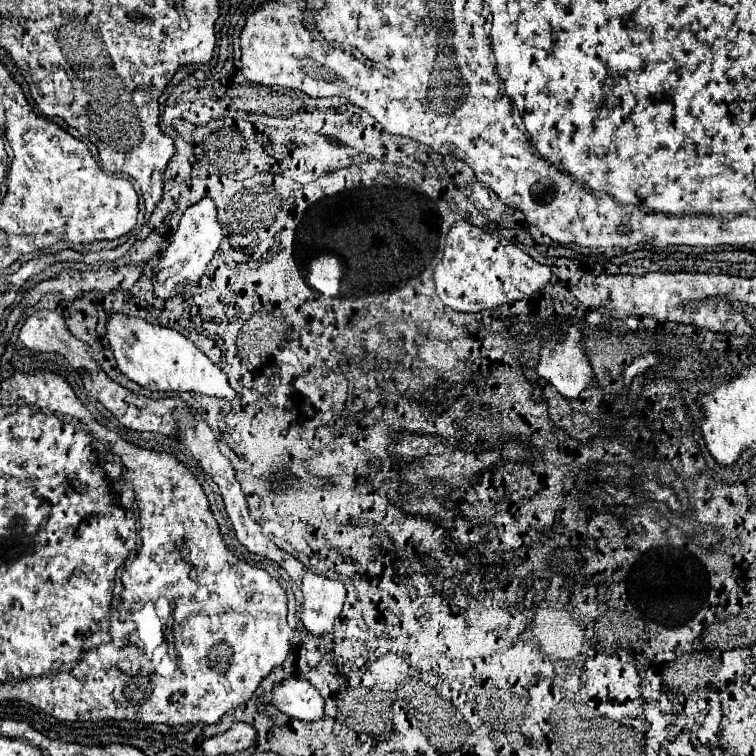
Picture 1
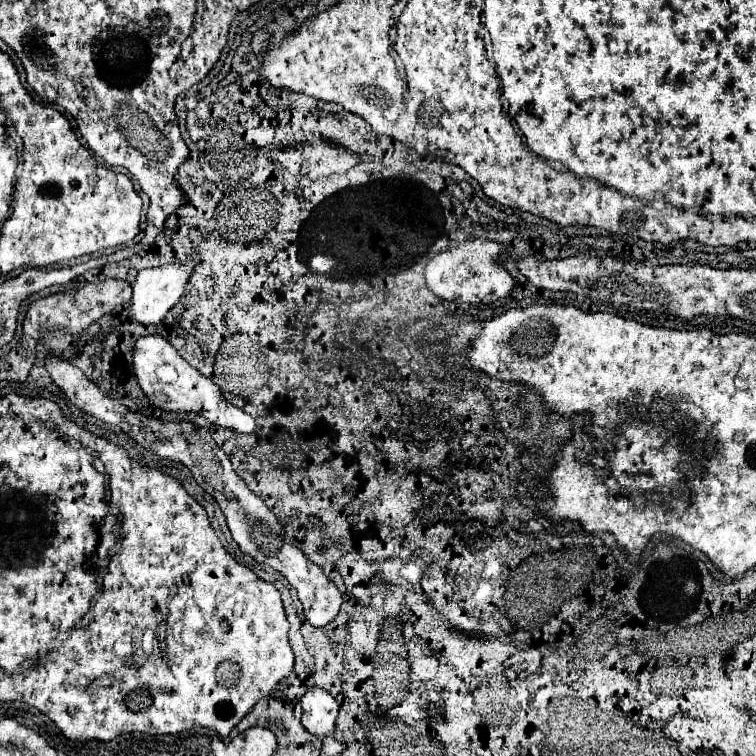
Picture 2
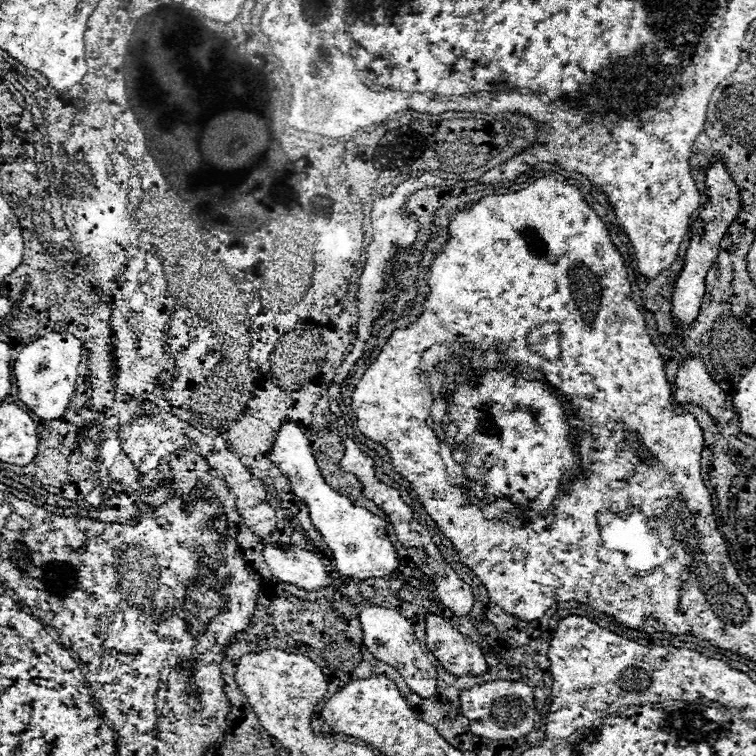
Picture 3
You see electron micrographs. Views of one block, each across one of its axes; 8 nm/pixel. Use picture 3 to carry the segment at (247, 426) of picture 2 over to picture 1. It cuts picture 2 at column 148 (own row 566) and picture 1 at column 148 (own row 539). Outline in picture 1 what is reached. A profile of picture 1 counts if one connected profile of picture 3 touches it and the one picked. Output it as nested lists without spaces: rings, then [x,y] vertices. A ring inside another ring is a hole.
[[[112,312],[106,320],[106,338],[112,346],[118,368],[136,384],[152,392],[198,392],[232,400],[236,392],[230,388],[226,374],[202,354],[192,340],[174,328],[154,326],[140,316]]]

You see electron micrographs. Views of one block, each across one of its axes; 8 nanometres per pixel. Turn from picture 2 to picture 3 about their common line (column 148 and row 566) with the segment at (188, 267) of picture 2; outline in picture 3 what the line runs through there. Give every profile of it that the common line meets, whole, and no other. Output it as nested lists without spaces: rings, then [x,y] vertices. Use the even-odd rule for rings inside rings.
[[[266,544],[264,546],[264,562],[268,564],[270,572],[286,582],[286,584],[294,584],[300,586],[304,590],[320,590],[326,588],[328,584],[332,584],[334,580],[326,574],[324,564],[318,556],[314,556],[308,550],[302,550],[298,546],[290,546],[290,548],[280,548],[278,544]]]

